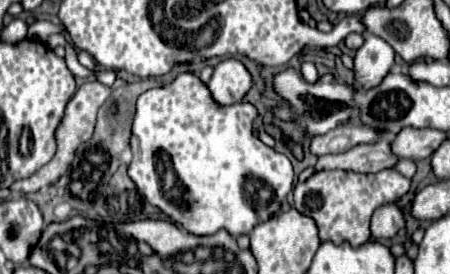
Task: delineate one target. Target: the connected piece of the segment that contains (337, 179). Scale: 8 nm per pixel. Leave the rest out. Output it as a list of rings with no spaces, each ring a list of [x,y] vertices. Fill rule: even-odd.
[[[320,170],[312,174],[308,180],[298,182],[294,188],[294,208],[306,212],[306,216],[314,216],[320,240],[342,244],[342,240],[350,240],[350,244],[358,246],[370,240],[370,216],[374,208],[398,200],[410,188],[410,180],[398,174],[396,170],[382,170],[376,174],[360,174],[352,170]]]

